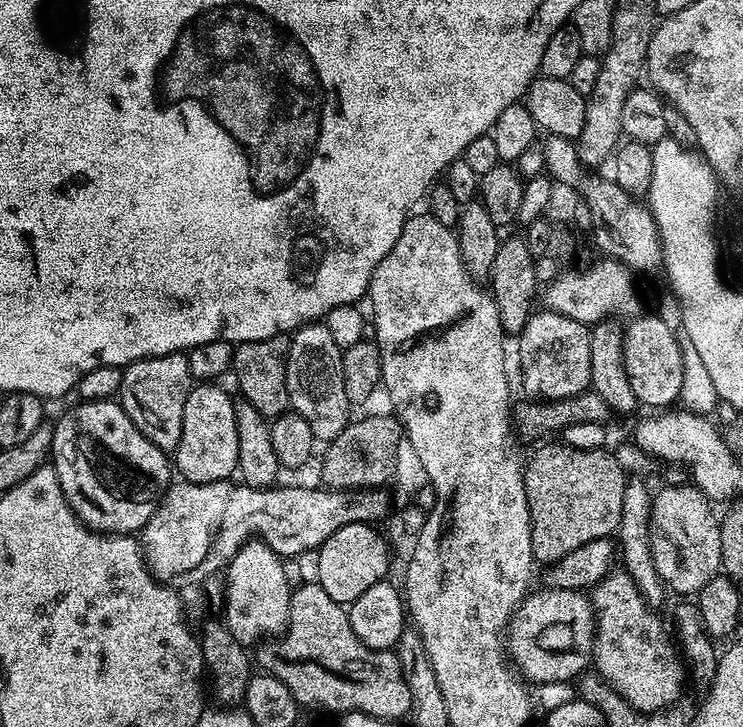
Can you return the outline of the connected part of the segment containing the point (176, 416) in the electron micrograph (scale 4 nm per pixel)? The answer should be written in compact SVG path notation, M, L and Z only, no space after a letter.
M171 352L165 356L148 356L144 360L135 360L133 364L124 368L122 386L118 393L118 402L126 410L128 417L158 446L163 452L175 453L178 442L182 438L182 414L186 410L186 398L188 392L194 386L188 357L184 352Z

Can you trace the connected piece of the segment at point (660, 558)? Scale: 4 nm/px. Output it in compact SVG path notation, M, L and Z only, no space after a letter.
M691 483L664 488L652 497L649 540L654 566L664 583L674 593L698 594L720 572L720 525L712 517L713 505Z

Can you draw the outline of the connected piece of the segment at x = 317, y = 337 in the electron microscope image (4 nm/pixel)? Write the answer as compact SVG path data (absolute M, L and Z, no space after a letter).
M313 322L302 324L295 332L291 333L288 342L288 356L286 362L286 390L288 391L288 402L291 411L297 412L306 422L310 422L310 430L314 430L317 441L327 442L338 438L342 430L350 422L348 409L350 403L346 394L346 382L342 378L342 349L338 342L334 342L334 337L330 335L330 330L326 330L323 322Z

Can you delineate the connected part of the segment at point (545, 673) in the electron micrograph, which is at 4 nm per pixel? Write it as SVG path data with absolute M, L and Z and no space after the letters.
M541 587L541 592L529 591L524 603L512 614L506 629L506 652L511 663L525 681L536 684L560 684L563 680L575 681L593 663L596 646L596 613L594 605L583 591Z

